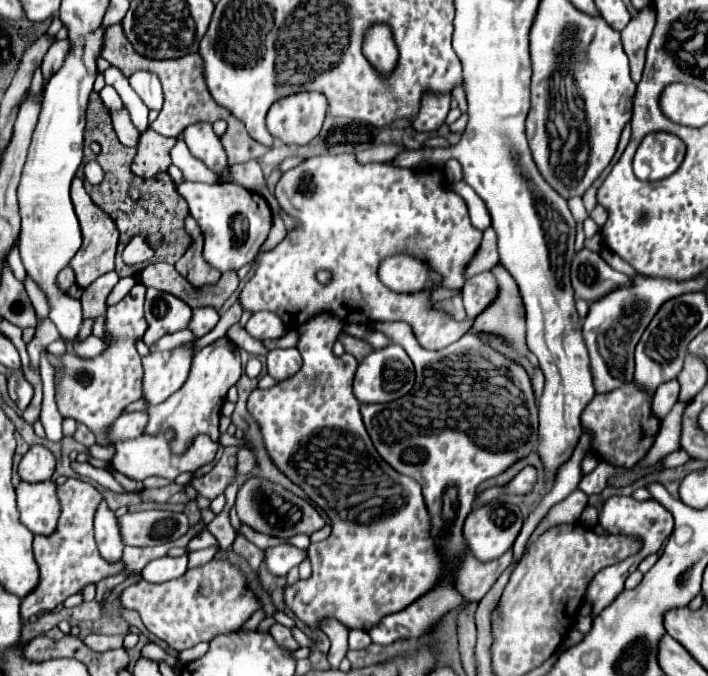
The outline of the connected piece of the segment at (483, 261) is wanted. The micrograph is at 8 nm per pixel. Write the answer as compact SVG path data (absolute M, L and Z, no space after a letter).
M488 227L484 231L480 247L476 249L474 257L470 259L470 263L464 269L464 279L470 279L472 275L482 273L482 271L490 271L494 267L494 263L498 263L498 261L500 259L498 259L498 249L496 249L496 233L492 227Z

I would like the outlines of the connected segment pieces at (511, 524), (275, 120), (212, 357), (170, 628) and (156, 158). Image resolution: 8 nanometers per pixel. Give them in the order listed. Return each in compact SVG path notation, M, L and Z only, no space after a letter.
M492 501L488 505L482 505L482 507L476 507L470 511L470 515L466 517L466 523L464 523L464 537L468 541L472 555L478 561L488 563L488 561L498 559L512 547L516 535L520 533L520 527L522 527L522 513L520 513L518 505L508 503L508 501Z
M296 93L276 101L266 117L272 137L288 145L306 145L322 129L328 101L322 93Z
M226 337L198 351L192 359L192 369L186 383L174 395L170 395L164 403L148 407L148 425L144 429L144 435L160 435L160 433L172 431L174 437L170 439L170 451L174 455L186 453L186 449L192 445L192 441L198 435L208 435L212 441L218 441L220 409L228 389L236 385L236 381L240 379L240 373L242 369L240 369L238 349Z
M216 559L198 569L186 571L182 577L178 577L174 581L166 581L166 583L140 581L136 585L130 585L120 593L118 599L126 609L136 609L142 617L142 623L148 627L148 631L152 631L156 637L166 641L176 651L190 649L190 647L198 645L200 641L212 641L218 635L232 633L232 631L240 629L254 611L260 609L254 593L250 589L246 589L246 585L244 585L242 573L236 567L232 567L230 563L216 561Z
M146 129L138 141L138 153L132 163L132 173L148 179L159 172L165 172L170 165L170 149L174 145L174 137L162 137Z

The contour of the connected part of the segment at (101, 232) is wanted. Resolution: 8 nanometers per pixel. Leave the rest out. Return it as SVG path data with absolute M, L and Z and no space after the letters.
M74 179L72 181L72 203L80 221L80 229L82 229L82 247L78 249L78 253L70 259L70 267L76 273L76 283L86 289L94 279L98 279L100 275L114 271L114 255L116 255L116 247L118 247L118 227L114 223L114 219L110 219L86 193L84 189L84 181L82 179Z

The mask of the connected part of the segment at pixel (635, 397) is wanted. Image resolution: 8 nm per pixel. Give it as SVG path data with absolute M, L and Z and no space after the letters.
M624 385L622 389L614 389L606 395L596 395L594 401L582 411L582 427L594 433L592 449L606 461L618 467L632 467L638 459L642 459L652 447L660 419L650 409L650 397L636 389L636 385Z

